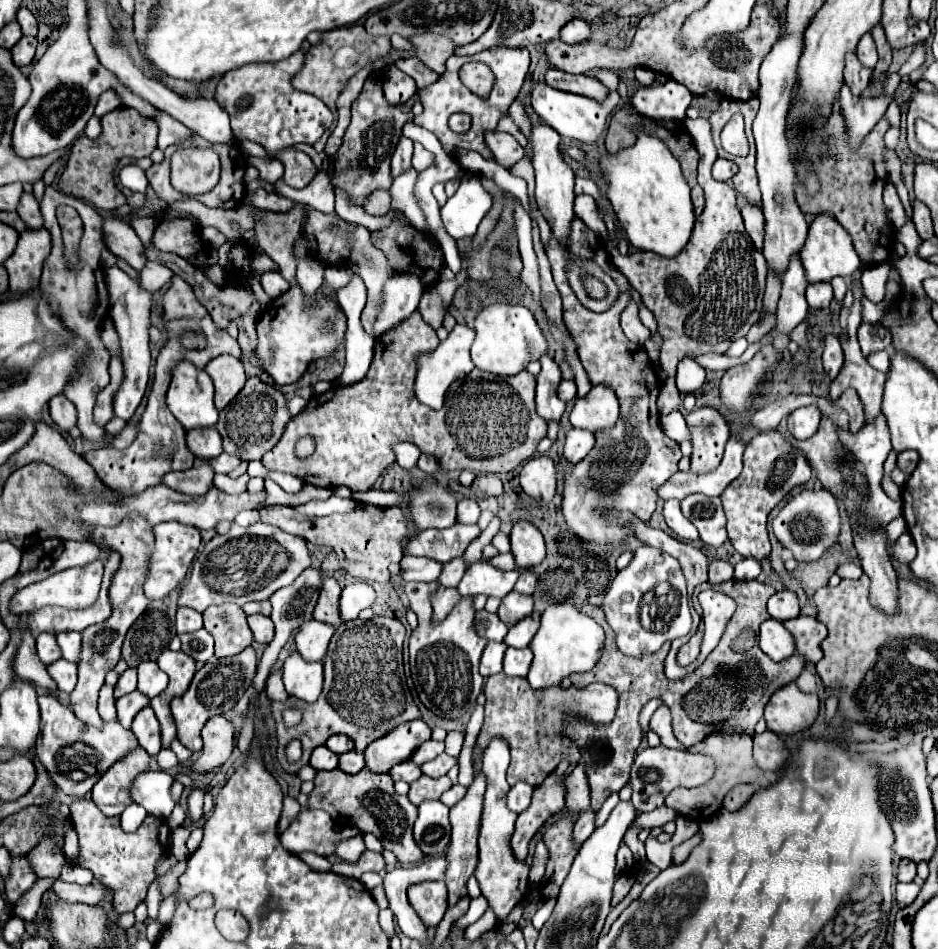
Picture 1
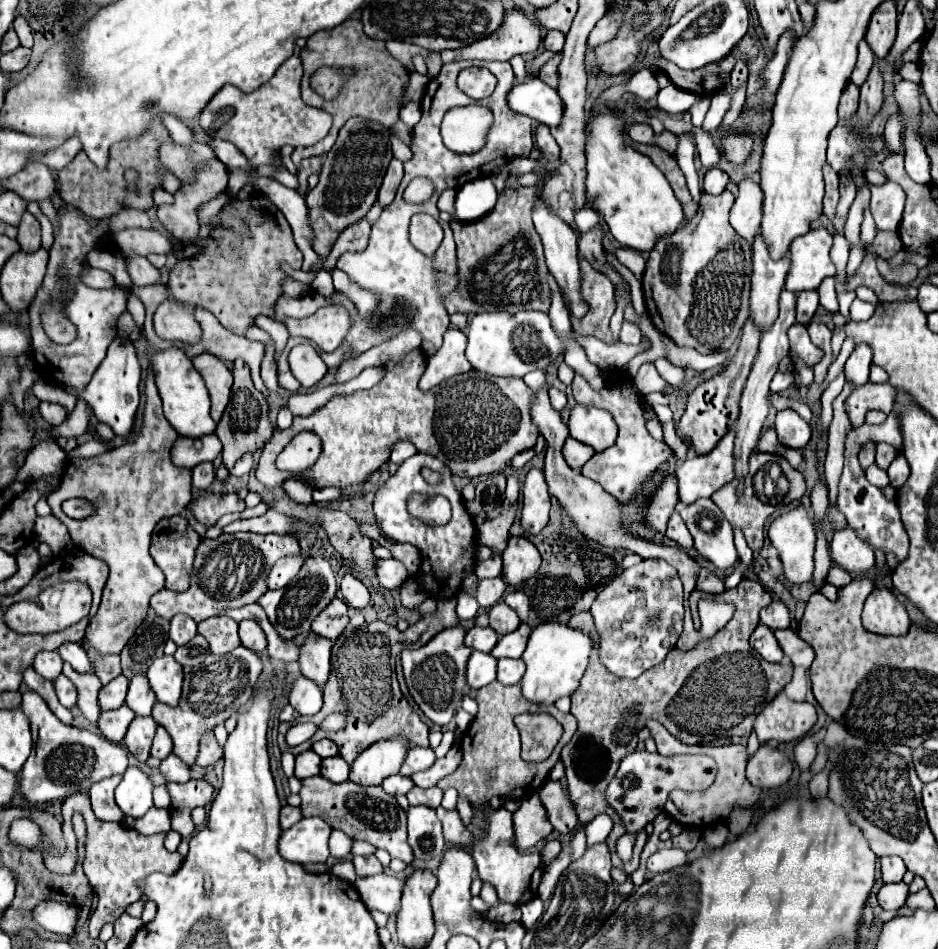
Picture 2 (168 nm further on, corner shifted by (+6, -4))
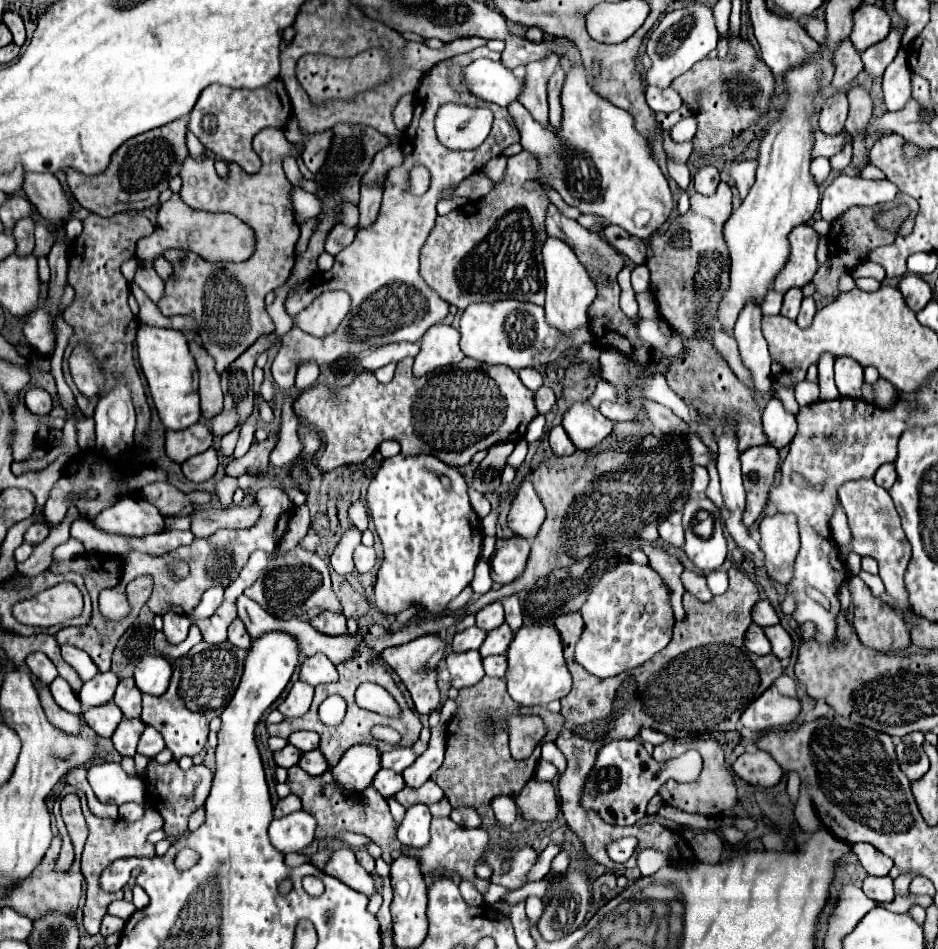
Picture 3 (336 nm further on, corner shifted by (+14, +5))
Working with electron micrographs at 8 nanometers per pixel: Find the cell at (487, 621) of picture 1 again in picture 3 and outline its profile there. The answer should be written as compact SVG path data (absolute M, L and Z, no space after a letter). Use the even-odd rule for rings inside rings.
M478 626L466 628L462 632L456 632L454 640L452 640L452 648L454 652L466 652L466 650L478 650L482 646L486 638L486 632L480 630Z

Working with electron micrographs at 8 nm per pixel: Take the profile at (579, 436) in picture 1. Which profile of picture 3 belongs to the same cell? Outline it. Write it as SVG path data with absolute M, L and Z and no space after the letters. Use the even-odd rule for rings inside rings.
M554 426L548 434L548 440L550 440L550 448L558 456L570 456L570 454L576 452L576 446L572 444L572 440L568 438L568 434L562 426Z

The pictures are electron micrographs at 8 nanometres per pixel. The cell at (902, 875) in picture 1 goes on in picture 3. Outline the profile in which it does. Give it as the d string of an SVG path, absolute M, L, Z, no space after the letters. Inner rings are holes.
M864 842L852 844L852 852L858 856L858 860L862 862L864 870L870 876L886 876L894 866L892 860L886 854L880 854L880 850L876 850L872 844L864 844Z

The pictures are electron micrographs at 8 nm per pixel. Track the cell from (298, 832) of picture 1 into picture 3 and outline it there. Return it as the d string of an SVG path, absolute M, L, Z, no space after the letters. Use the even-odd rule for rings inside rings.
M304 810L272 820L268 828L272 846L282 854L302 852L314 842L314 834L316 834L316 818L312 818L312 814L306 814Z

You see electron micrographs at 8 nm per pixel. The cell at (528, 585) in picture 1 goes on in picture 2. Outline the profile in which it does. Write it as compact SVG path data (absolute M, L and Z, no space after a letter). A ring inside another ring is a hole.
M512 591L512 593L508 593L506 595L506 605L510 605L516 613L518 613L518 617L522 619L522 623L526 623L528 621L528 611L530 611L530 599L526 597L526 593L524 591Z

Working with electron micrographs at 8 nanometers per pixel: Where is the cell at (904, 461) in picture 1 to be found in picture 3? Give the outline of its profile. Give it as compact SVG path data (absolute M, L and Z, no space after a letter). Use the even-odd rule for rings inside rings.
M890 462L890 464L882 464L882 466L876 470L874 480L876 480L878 486L890 490L890 488L894 486L894 482L896 482L896 470L894 470L894 464L892 464L892 462Z

